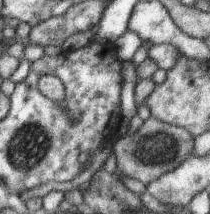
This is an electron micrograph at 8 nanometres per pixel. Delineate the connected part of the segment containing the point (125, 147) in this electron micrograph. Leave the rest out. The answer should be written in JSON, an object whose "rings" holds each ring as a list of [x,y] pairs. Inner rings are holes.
{"rings":[[[149,117],[141,128],[127,136],[117,136],[113,151],[116,156],[117,170],[130,178],[140,180],[145,185],[157,180],[168,170],[175,170],[194,149],[194,138],[184,128],[170,125]]]}

